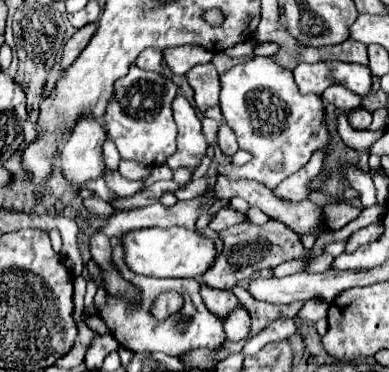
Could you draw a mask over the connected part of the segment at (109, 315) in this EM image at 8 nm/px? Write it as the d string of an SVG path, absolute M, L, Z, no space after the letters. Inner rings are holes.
M120 243L113 248L111 256L113 256L113 266L121 272L121 276L125 280L129 280L129 284L139 288L139 300L135 304L129 302L127 298L107 294L105 296L107 302L99 308L103 322L107 324L109 332L113 334L113 338L123 348L129 348L133 352L163 352L169 356L179 356L181 352L187 352L191 348L215 348L215 346L221 346L225 342L223 324L217 316L213 316L205 308L201 294L199 294L199 282L197 280L165 280L165 278L147 278L147 276L133 274L123 262L123 246ZM165 290L177 290L183 296L185 306L181 312L169 316L163 322L157 322L149 314L149 306L157 298L157 294L161 294Z

